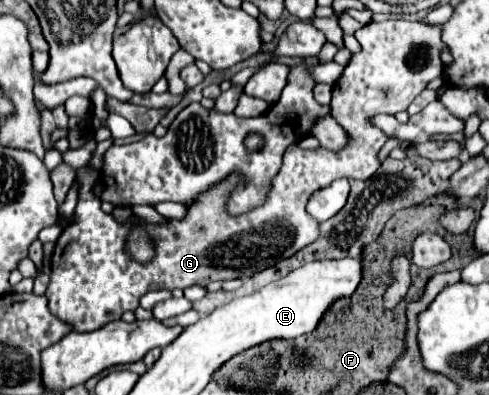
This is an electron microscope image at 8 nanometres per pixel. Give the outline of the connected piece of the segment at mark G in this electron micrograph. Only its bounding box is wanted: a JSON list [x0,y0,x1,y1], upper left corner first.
[46,18,448,332]

